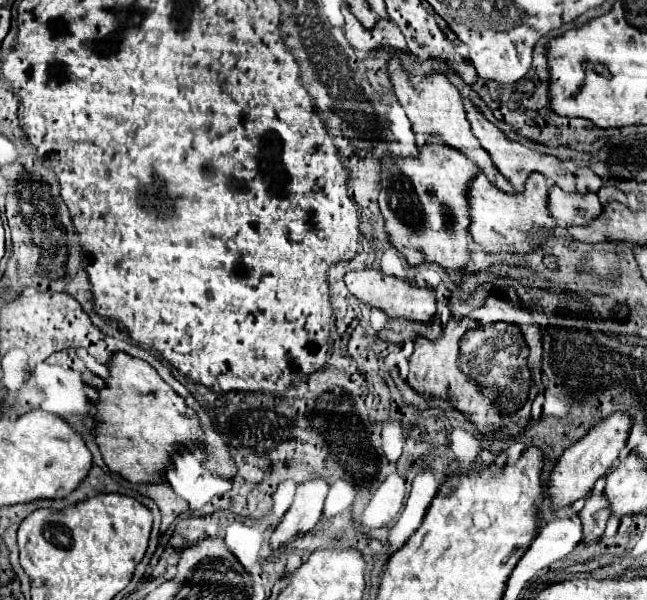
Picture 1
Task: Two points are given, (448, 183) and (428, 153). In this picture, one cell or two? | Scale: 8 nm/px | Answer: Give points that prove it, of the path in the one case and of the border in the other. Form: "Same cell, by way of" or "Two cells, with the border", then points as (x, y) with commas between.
Same cell, by way of (434, 169)

